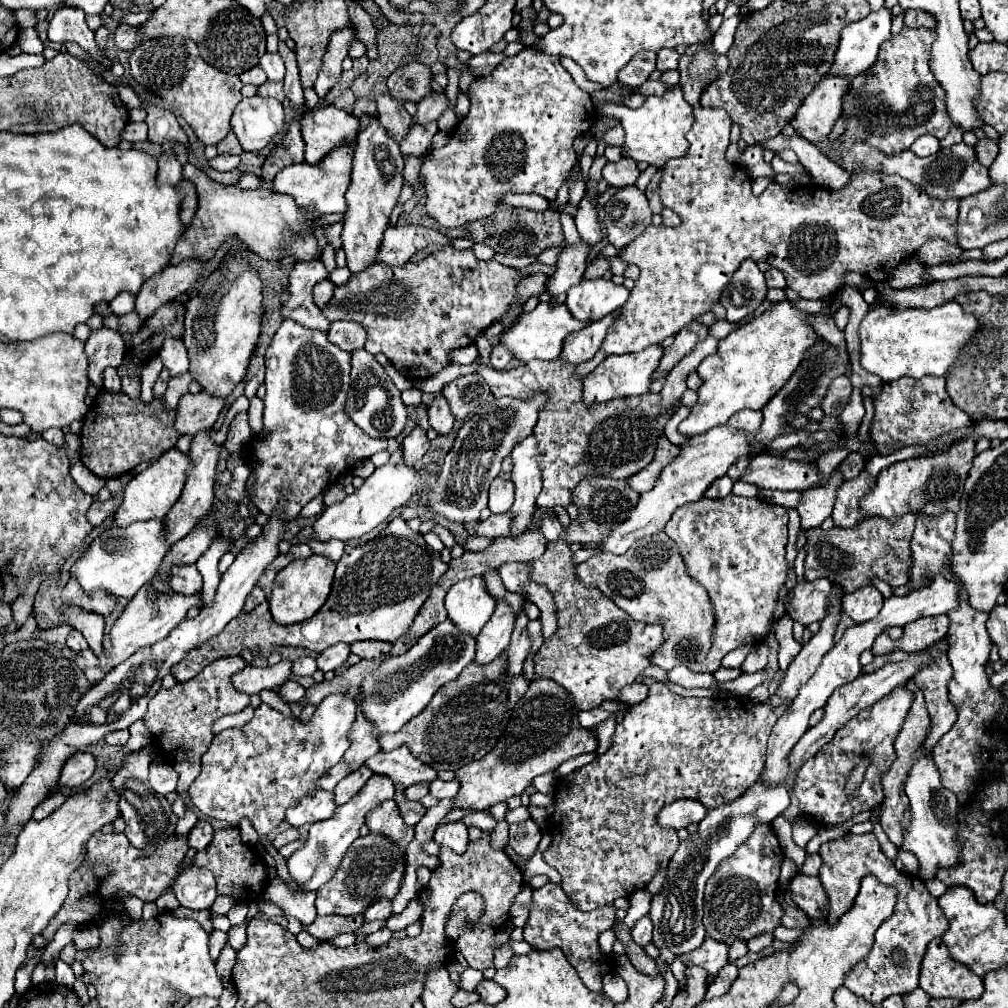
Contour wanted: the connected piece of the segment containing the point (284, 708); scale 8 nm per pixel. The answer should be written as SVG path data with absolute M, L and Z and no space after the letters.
M263 690L260 692L260 698L263 703L271 706L273 709L278 710L286 717L293 716L289 705L281 700L279 694L274 690Z

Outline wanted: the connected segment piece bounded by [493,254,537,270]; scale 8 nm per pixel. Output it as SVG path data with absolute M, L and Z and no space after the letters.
M495 254L493 256L493 260L497 260L499 264L503 264L503 266L509 266L509 268L515 268L515 270L521 270L521 268L525 268L525 266L529 266L529 264L533 264L537 258L517 258L517 256L503 256L503 254Z

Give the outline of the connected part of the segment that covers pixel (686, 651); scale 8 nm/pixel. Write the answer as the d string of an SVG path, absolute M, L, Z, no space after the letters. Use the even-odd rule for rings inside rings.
M665 532L645 536L637 540L625 554L601 554L575 566L575 576L587 586L601 590L621 610L637 622L657 622L663 626L663 644L651 654L651 662L663 670L671 670L679 664L691 664L703 660L711 644L713 606L701 584L691 580L685 572L685 564L677 552L677 546Z

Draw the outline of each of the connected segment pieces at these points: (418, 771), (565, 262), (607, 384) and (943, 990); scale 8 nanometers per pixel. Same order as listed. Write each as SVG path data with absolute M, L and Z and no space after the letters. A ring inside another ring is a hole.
M405 746L395 748L391 752L379 752L371 756L365 766L373 772L389 776L395 784L403 784L405 788L437 778L437 772L427 764L421 764L421 760L417 760Z
M583 242L577 246L565 246L563 252L557 258L555 272L549 276L547 292L551 294L551 304L565 304L567 290L581 282L583 270L587 266L587 256L591 254L589 248L585 248Z
M661 346L645 348L643 352L637 354L621 354L621 356L607 356L591 374L583 378L583 404L593 406L599 402L609 402L615 398L625 398L625 396L641 396L649 392L651 386L651 372L657 368L659 360L663 356Z
M933 938L925 950L919 986L931 998L971 1000L983 994L983 980L965 964L951 958L941 938Z

